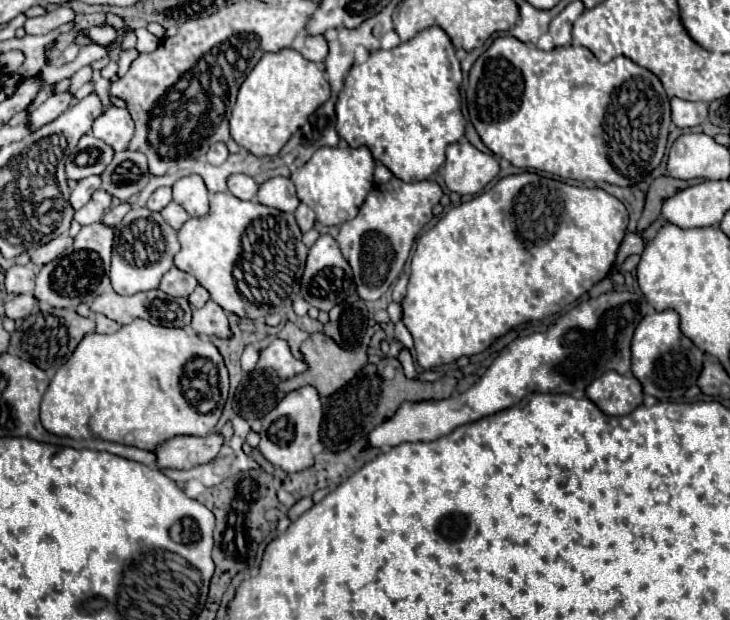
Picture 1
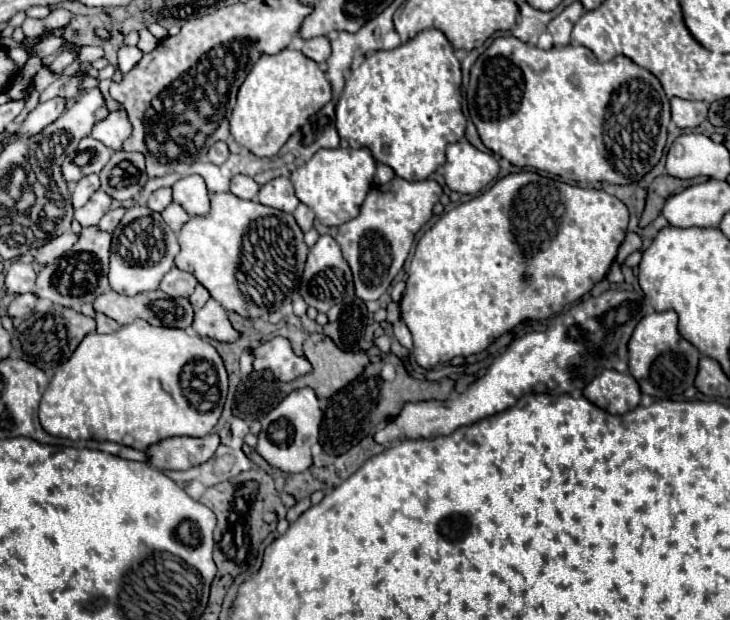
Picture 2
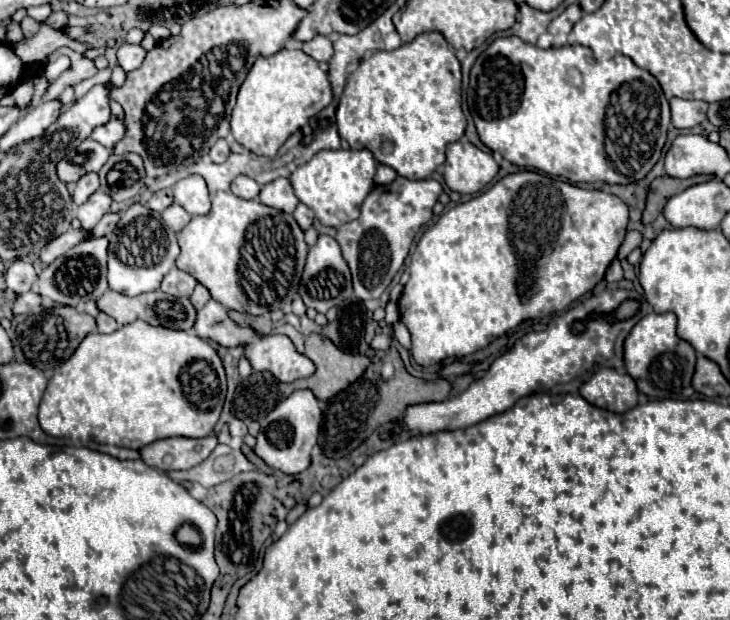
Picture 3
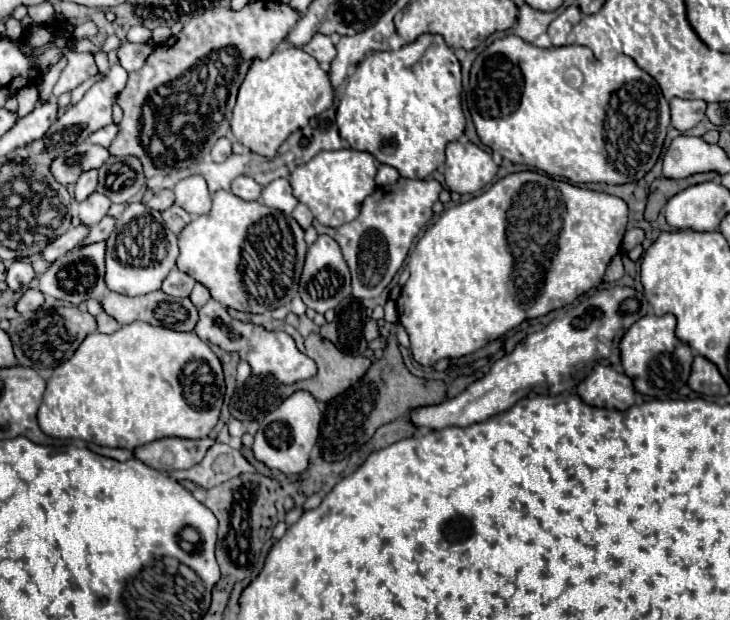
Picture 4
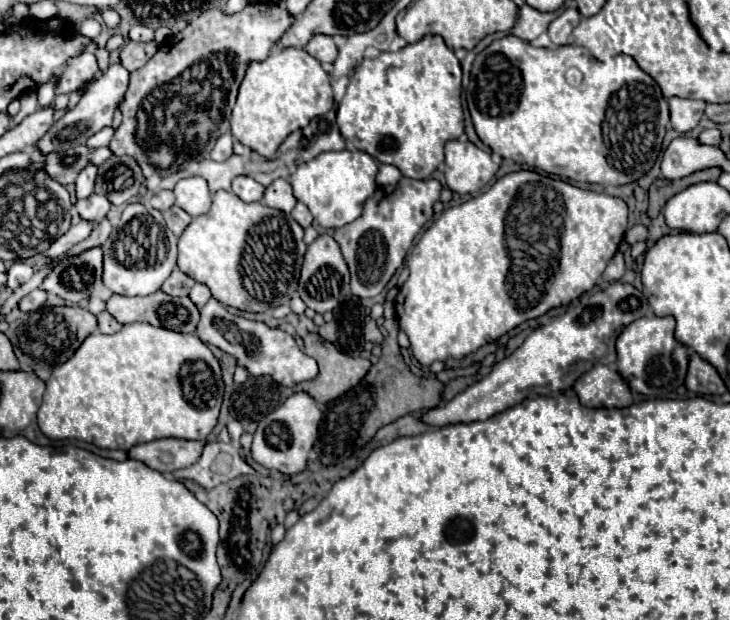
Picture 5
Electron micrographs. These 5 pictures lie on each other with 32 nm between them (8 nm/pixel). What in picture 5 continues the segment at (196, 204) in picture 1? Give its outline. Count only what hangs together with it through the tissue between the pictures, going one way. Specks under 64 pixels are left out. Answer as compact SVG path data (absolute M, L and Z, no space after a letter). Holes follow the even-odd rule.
M200 176L180 180L174 188L174 196L176 196L176 206L186 210L190 216L200 216L210 210L212 200L210 200L208 184Z

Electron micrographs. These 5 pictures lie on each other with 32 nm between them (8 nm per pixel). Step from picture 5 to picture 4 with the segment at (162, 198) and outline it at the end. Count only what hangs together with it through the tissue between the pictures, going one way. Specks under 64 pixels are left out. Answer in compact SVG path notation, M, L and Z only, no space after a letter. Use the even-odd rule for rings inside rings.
M160 190L160 192L154 194L154 196L150 198L150 202L148 202L148 206L154 208L154 210L158 210L158 212L170 208L172 204L174 204L174 192L172 192L172 190Z

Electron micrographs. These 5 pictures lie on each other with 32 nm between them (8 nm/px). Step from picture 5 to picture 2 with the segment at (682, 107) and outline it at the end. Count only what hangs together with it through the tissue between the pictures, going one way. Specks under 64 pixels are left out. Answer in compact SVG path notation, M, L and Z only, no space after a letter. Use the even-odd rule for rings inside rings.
M672 98L672 120L678 128L700 126L708 118L708 102L690 102L682 98Z

